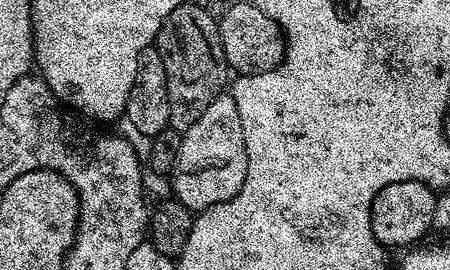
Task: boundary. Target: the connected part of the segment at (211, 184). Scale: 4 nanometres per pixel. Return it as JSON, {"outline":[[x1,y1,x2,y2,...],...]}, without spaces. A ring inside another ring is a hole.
{"outline":[[221,94,202,110,202,118,190,126,180,138,178,150,178,162,172,167,170,179,172,179,171,195,180,201,193,214,206,211,210,206,226,202,242,190,242,182,246,182,246,138,242,134,242,118,238,118,238,106,230,94]]}

